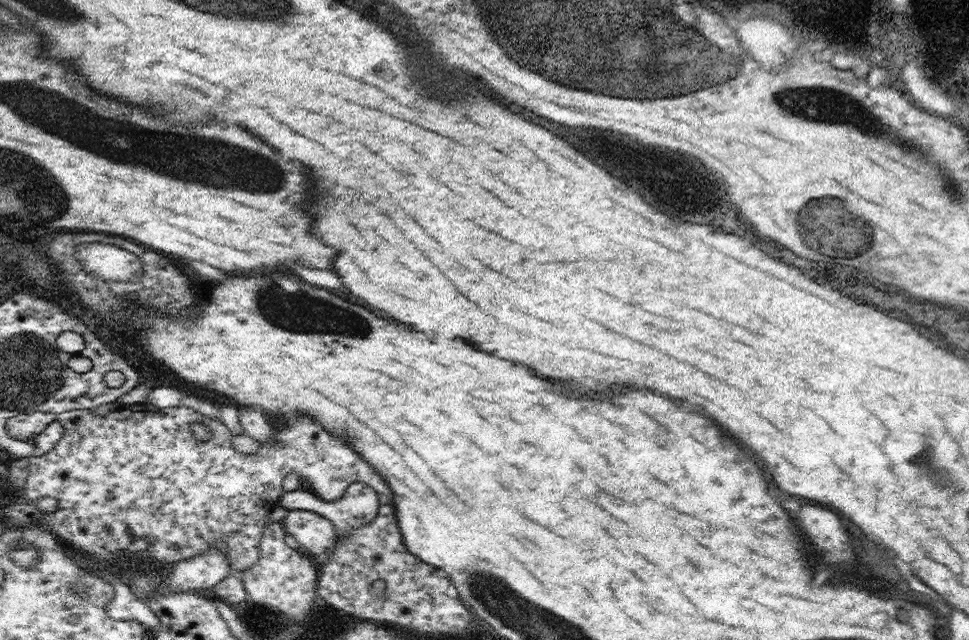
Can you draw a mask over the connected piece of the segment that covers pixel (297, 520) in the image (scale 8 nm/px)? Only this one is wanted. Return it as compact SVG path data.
M289 510L281 524L285 532L291 534L301 544L301 550L313 560L323 562L333 554L337 530L321 514L309 510Z

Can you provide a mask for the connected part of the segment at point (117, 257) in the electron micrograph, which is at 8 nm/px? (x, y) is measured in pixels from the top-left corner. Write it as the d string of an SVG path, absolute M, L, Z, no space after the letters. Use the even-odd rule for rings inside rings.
M93 242L79 250L79 258L83 258L83 266L87 266L89 272L99 274L105 280L141 282L145 276L143 260L115 244Z

